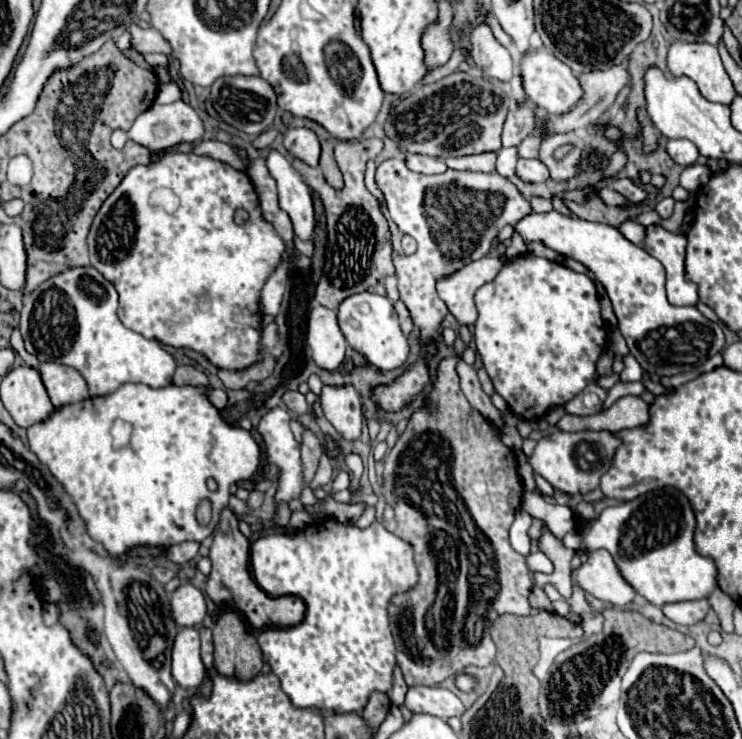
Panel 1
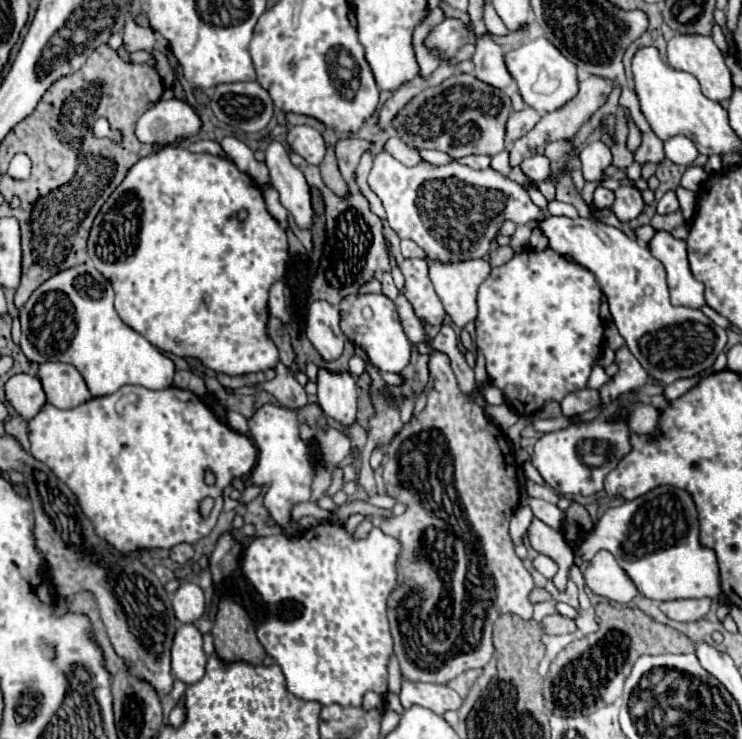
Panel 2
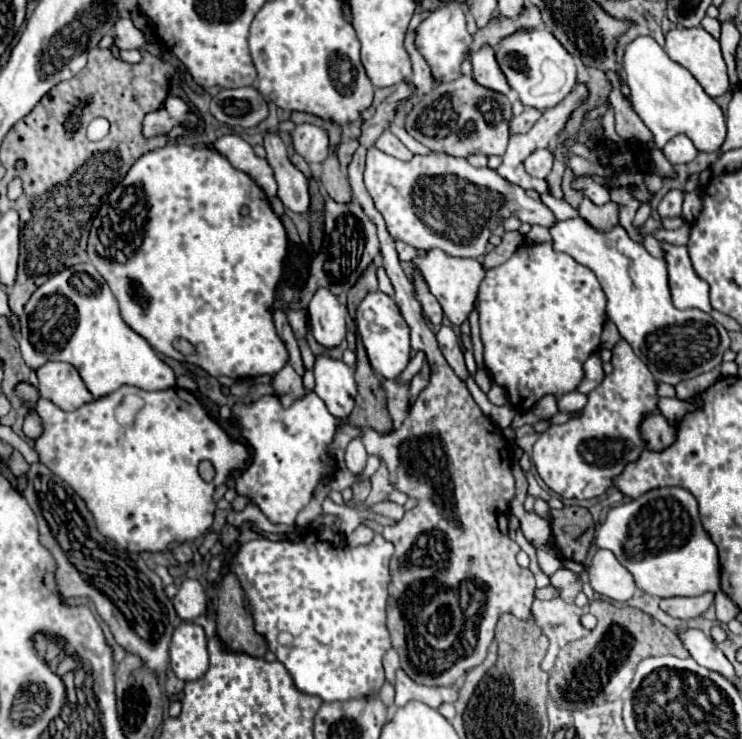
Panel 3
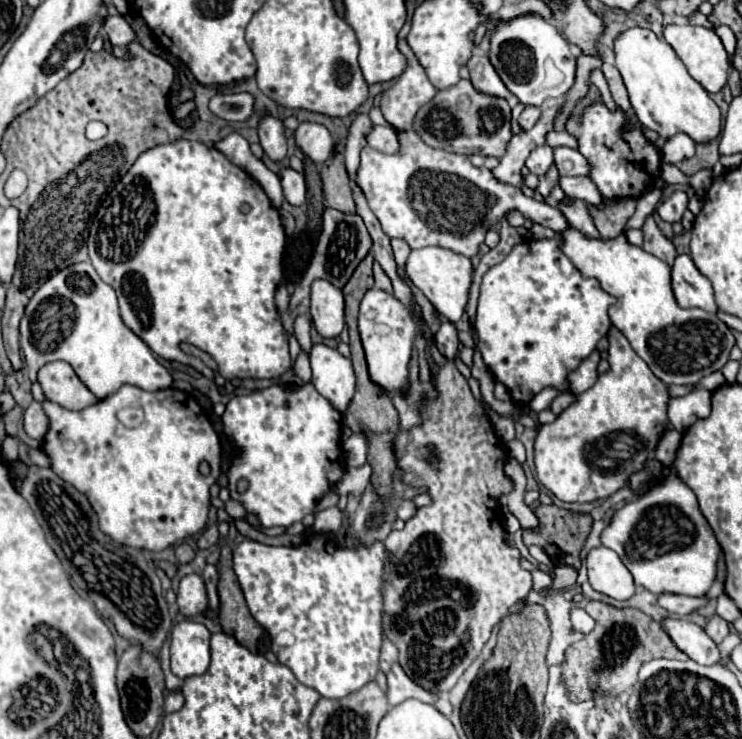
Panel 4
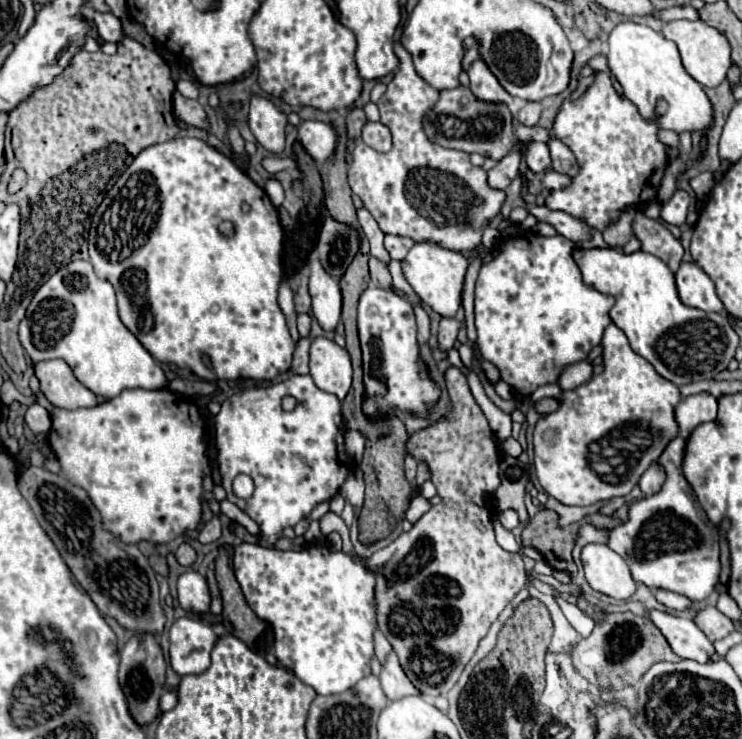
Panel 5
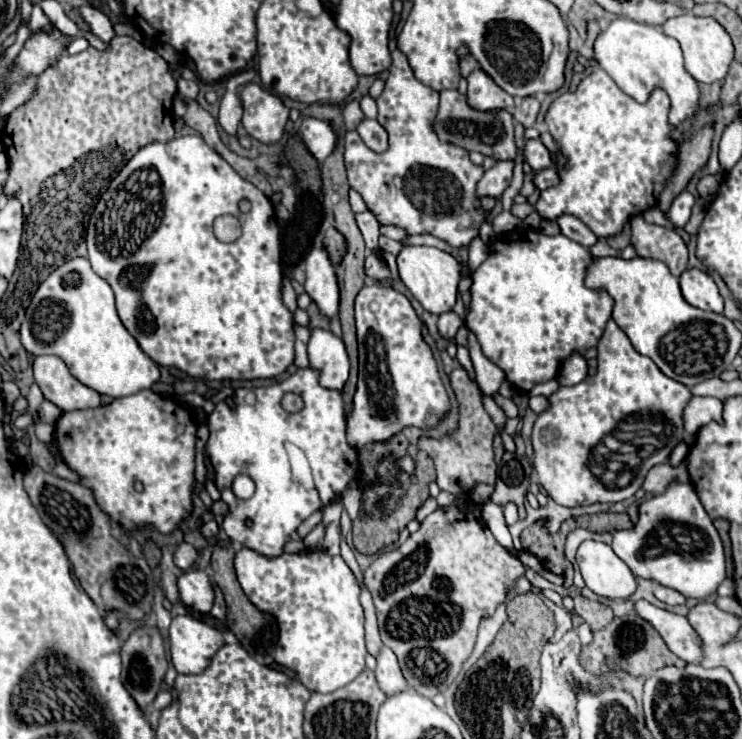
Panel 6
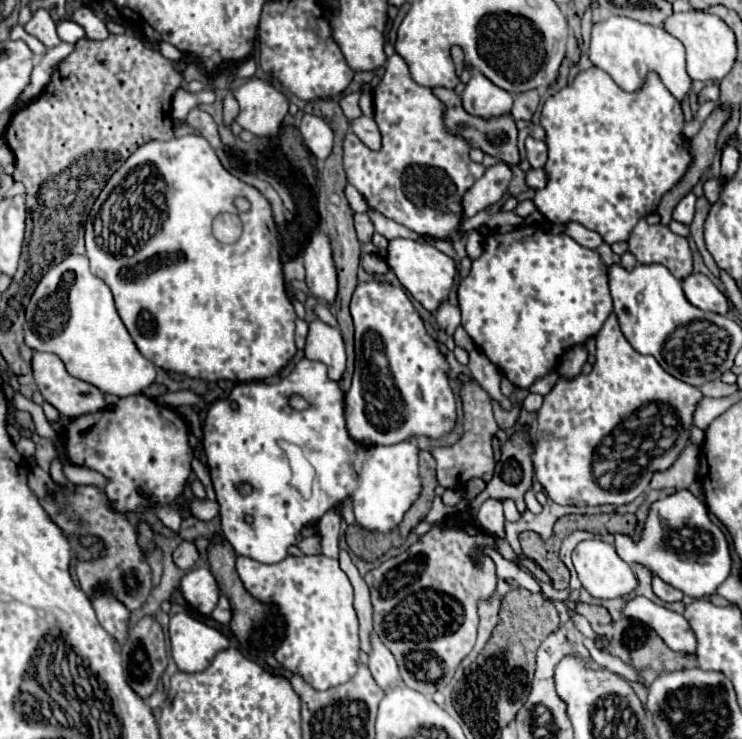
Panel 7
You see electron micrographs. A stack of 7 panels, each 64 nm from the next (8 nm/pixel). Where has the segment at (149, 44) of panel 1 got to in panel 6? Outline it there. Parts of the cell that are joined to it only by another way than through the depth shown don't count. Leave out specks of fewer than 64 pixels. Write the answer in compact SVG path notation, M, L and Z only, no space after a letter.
M82 6L80 14L96 38L100 38L102 42L110 42L110 38L114 38L114 28L106 14L102 14L100 10L96 10L92 6Z

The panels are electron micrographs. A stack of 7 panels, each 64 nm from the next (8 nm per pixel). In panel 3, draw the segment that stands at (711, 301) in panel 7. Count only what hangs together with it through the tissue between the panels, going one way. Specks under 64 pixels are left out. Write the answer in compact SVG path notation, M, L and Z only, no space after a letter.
M666 244L666 264L670 276L670 292L676 308L698 308L712 312L708 290L710 286L694 272L686 246Z

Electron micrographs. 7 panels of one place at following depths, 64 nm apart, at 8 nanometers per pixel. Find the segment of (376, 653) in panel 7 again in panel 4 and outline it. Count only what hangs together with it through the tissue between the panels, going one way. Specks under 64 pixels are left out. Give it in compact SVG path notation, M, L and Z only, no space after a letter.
M392 664L392 668L386 672L388 682L388 702L394 706L406 698L418 698L422 702L434 702L436 696L428 690L422 690L418 684L414 684L406 672L400 668L400 664Z

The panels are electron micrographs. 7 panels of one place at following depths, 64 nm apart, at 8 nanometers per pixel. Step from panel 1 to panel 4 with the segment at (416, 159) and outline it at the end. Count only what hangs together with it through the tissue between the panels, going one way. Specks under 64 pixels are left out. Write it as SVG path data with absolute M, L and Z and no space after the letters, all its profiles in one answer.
M372 126L366 140L368 140L370 148L380 150L384 154L396 154L398 152L398 138L396 138L394 130L388 126Z

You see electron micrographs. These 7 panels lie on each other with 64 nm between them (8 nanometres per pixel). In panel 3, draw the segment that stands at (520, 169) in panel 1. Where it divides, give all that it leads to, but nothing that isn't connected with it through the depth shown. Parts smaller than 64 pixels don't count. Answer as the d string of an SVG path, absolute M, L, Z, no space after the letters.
M546 148L546 150L536 150L532 156L528 156L524 166L530 176L546 178L552 170L552 162L554 162L554 154L552 154L552 150Z

